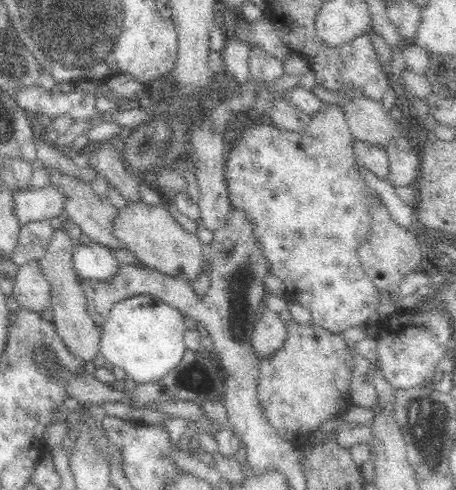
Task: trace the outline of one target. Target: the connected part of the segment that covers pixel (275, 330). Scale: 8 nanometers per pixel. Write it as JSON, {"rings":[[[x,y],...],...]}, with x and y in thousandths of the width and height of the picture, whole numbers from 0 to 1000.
{"rings":[[[577,631],[570,645],[564,649],[555,680],[555,702],[568,731],[594,729],[603,716],[621,710],[621,704],[634,690],[634,665],[629,655],[616,649],[612,637]]]}

